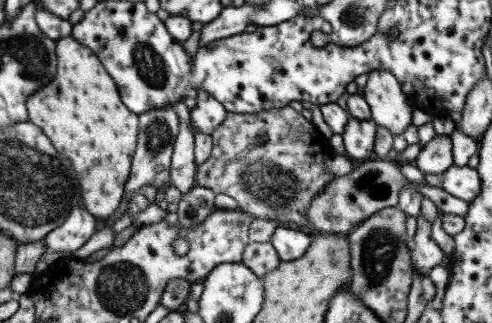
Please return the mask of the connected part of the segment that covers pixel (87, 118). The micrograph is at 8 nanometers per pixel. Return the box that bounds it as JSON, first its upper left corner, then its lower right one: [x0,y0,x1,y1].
[27,36,139,219]

